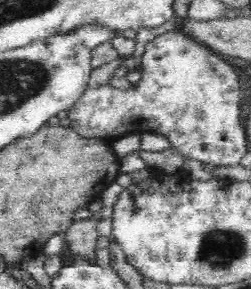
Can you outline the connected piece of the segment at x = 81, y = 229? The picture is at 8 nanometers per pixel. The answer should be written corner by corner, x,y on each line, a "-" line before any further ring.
94,217
85,220
77,220
65,231
65,242
69,245
69,253
87,262
95,263
97,251
97,240
99,232
97,232
98,220

